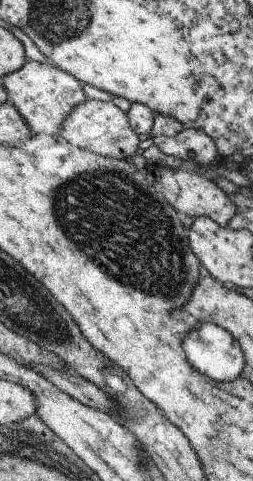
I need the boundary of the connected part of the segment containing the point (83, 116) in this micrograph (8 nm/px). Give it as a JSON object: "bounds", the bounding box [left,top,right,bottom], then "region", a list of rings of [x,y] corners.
{"bounds":[58,100,138,160],"region":[[[86,100],[64,120],[58,134],[78,148],[88,149],[100,156],[128,160],[138,150],[137,132],[130,126],[127,113],[113,102]]]}

